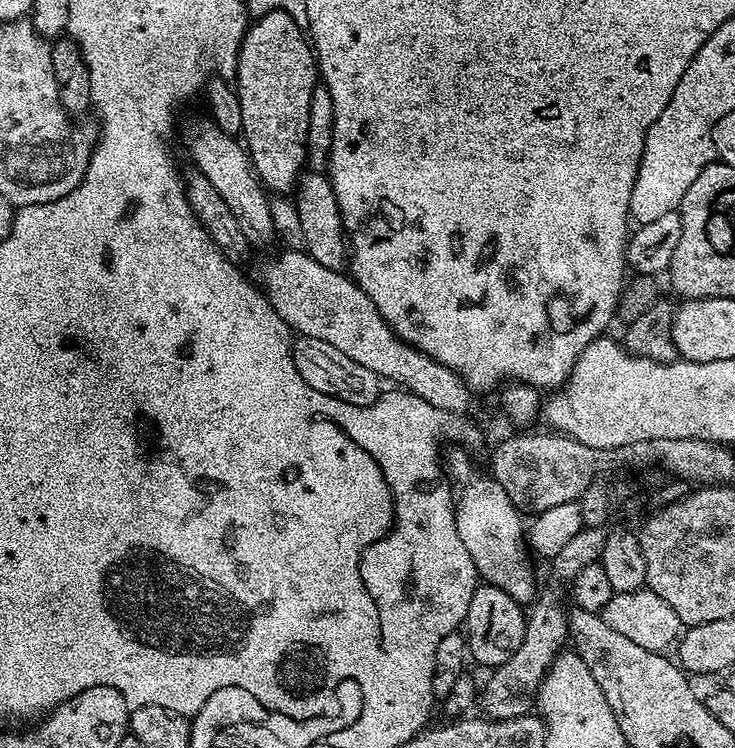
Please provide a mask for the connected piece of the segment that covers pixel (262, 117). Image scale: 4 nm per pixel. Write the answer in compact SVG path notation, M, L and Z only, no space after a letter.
M285 12L257 16L248 25L238 54L234 89L242 110L242 140L256 177L272 194L288 194L306 168L307 126L312 92L318 87L318 65L305 29Z

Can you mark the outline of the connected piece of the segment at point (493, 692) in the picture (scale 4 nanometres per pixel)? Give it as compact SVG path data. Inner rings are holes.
M544 587L539 589L524 621L522 646L518 646L518 650L514 650L514 654L510 654L510 658L502 662L502 666L495 668L493 678L479 693L478 704L479 707L484 707L483 715L487 719L509 720L527 716L533 711L544 676L569 643L568 614L569 609L564 608L564 596L558 589Z

